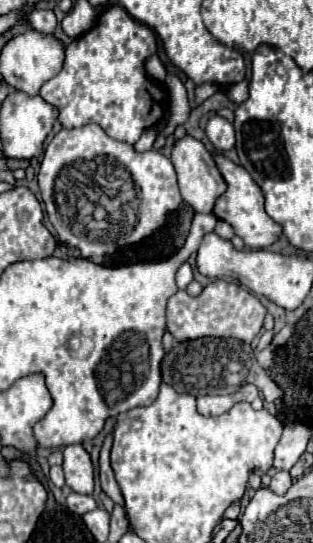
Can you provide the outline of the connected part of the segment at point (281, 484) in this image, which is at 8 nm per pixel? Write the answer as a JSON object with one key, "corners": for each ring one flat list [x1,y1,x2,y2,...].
{"corners":[[281,470,275,472,273,480,269,484,269,490,273,490,275,494,285,494,289,488,291,488,291,476,289,476,289,472,281,472]]}

